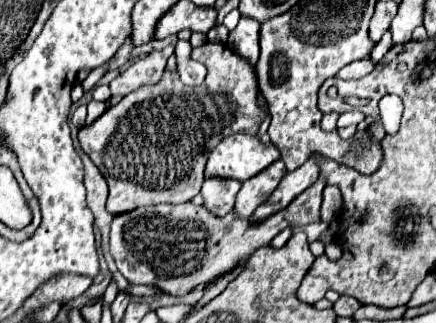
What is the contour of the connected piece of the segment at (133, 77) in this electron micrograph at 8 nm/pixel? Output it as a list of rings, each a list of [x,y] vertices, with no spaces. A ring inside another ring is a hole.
[[[168,45],[166,49],[160,51],[152,51],[148,57],[132,63],[126,71],[122,71],[112,83],[112,95],[128,95],[132,91],[136,91],[140,85],[152,85],[156,81],[160,81],[162,71],[166,67],[168,57],[174,53],[174,45]]]

